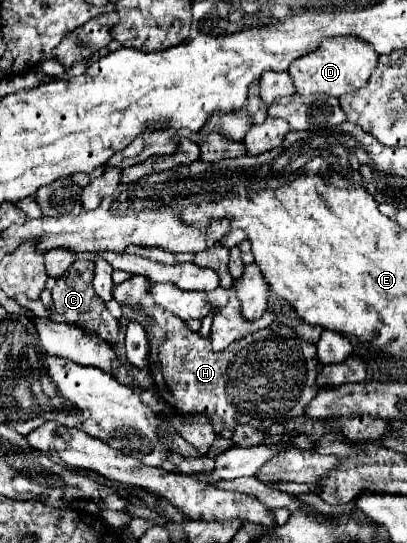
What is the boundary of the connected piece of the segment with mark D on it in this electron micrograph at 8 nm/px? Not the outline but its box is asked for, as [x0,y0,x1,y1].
[287,36,379,98]

